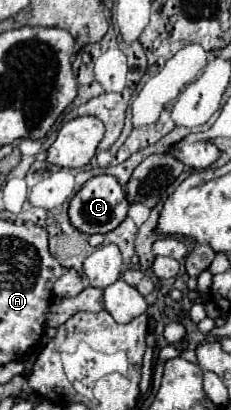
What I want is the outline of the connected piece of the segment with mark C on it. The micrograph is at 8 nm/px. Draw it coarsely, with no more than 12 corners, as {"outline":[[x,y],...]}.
{"outline":[[93,176],[69,206],[71,224],[107,234],[129,202],[113,176]]}

